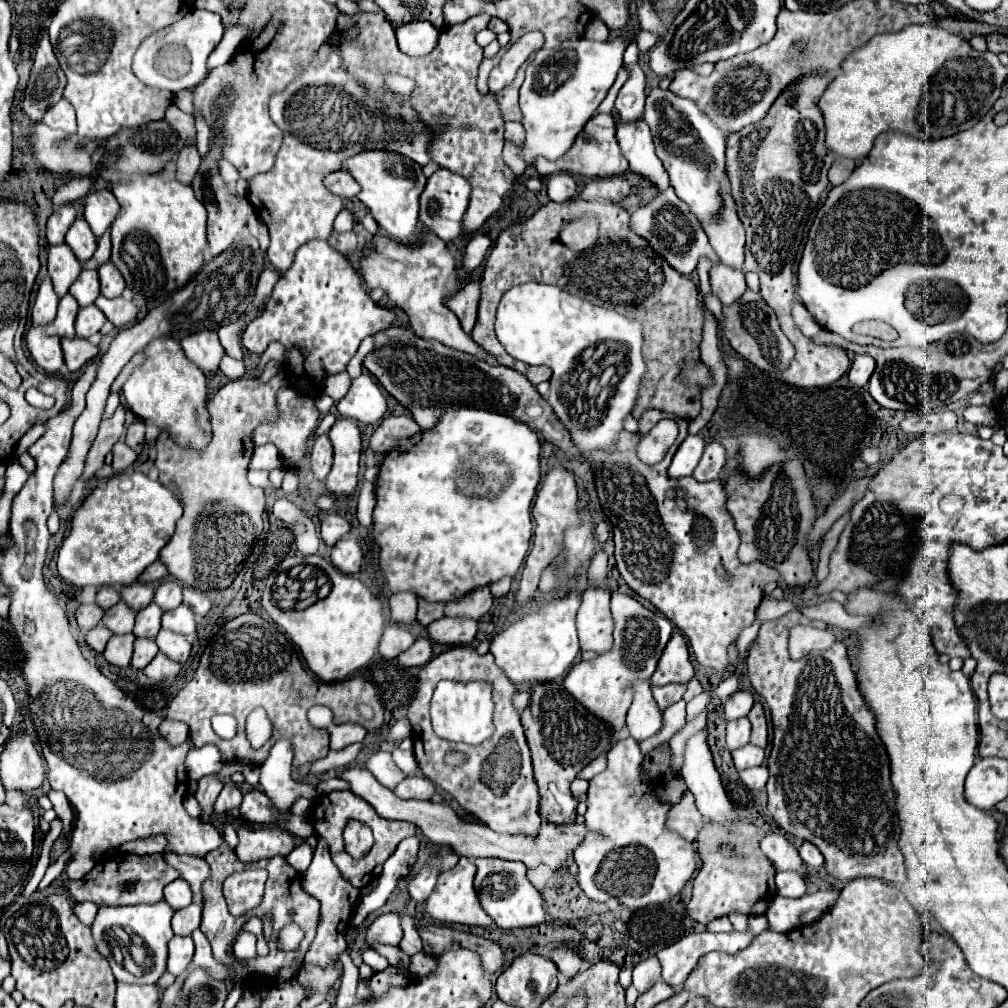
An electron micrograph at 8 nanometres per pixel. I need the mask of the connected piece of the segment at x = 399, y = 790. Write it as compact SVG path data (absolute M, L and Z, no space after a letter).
M410 776L394 788L394 794L398 794L400 798L416 798L416 800L430 800L434 792L436 792L434 782L428 782L428 778L424 776Z

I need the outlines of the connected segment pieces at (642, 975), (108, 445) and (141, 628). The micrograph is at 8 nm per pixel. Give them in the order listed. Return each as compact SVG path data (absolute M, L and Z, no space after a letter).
M650 956L634 966L634 988L642 994L650 990L660 980L660 962L656 956Z
M120 404L110 418L102 420L100 430L98 430L98 436L96 436L96 440L94 440L90 452L88 452L88 458L86 458L86 468L84 468L84 474L82 474L82 478L80 478L82 482L86 482L88 478L92 478L94 472L102 468L106 454L108 454L108 452L112 450L112 446L122 438L124 430L126 430L126 428L124 428L124 416L126 416L126 410L124 410L124 406Z
M152 602L144 610L136 614L136 626L134 626L134 636L136 638L156 638L160 632L160 618L162 610Z

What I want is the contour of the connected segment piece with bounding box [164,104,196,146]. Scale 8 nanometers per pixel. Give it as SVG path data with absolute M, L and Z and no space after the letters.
M172 104L166 110L164 120L178 132L180 146L186 146L186 144L196 146L196 126L194 126L194 116L192 114L184 114L178 106Z

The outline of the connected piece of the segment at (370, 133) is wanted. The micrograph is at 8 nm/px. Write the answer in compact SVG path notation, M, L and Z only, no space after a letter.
M334 50L324 64L318 64L314 58L284 92L272 96L270 116L284 132L284 142L272 170L256 174L250 180L248 200L270 230L270 248L266 254L280 274L290 268L302 244L308 240L326 240L330 236L334 218L344 208L344 202L330 194L322 180L326 174L340 170L346 158L362 150L390 150L420 166L430 162L428 144L432 134L408 100L414 82L404 76L386 76L386 88L396 94L388 102L368 96L368 92L340 66L340 56Z

